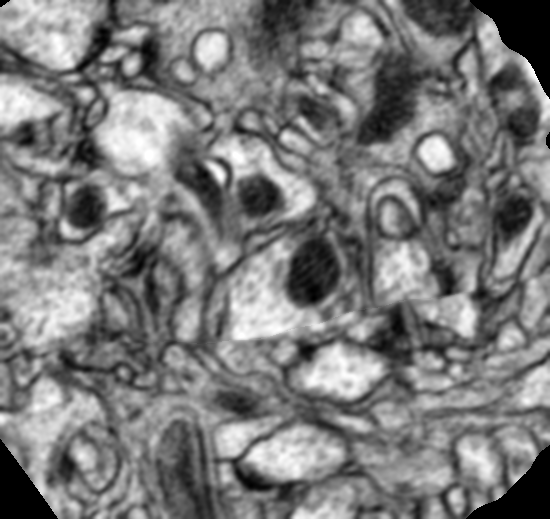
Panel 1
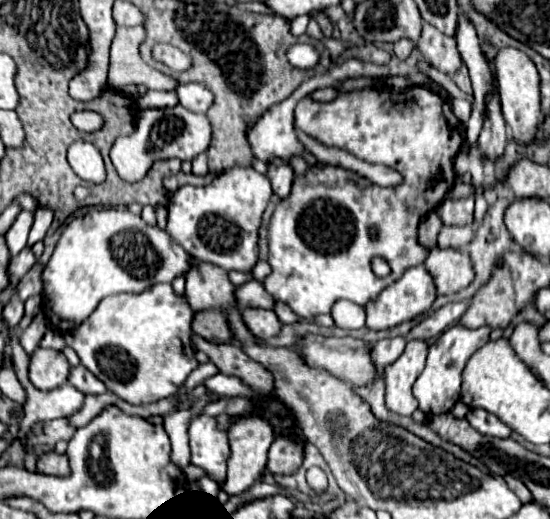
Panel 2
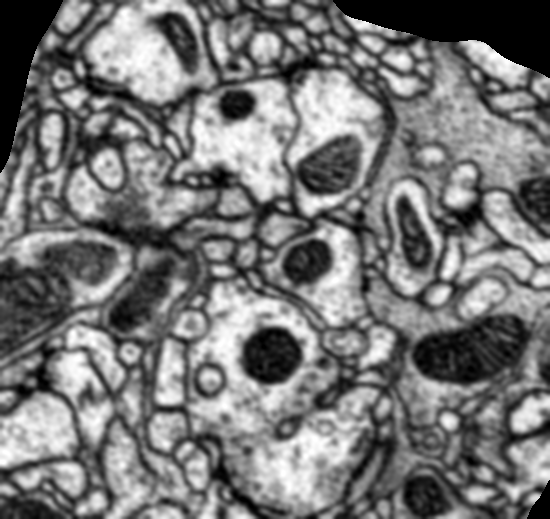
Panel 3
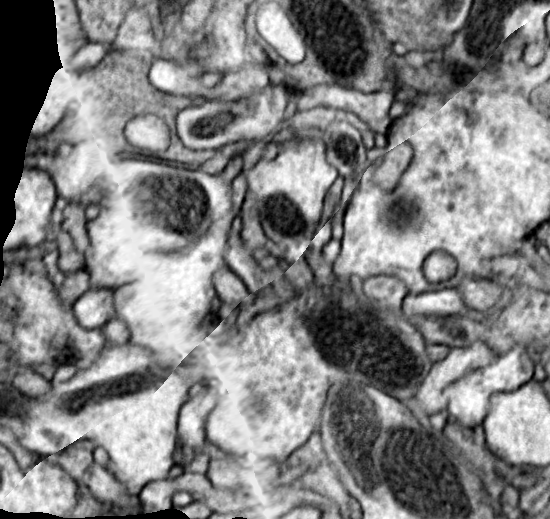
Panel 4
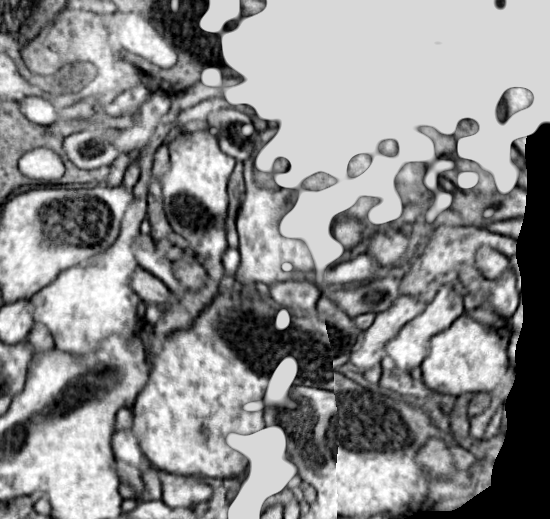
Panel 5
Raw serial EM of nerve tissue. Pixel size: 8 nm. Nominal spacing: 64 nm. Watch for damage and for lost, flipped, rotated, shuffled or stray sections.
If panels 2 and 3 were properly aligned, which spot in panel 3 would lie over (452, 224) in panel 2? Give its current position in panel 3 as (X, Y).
(197, 460)

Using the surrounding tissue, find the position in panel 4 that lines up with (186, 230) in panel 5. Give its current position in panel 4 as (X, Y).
(277, 234)

